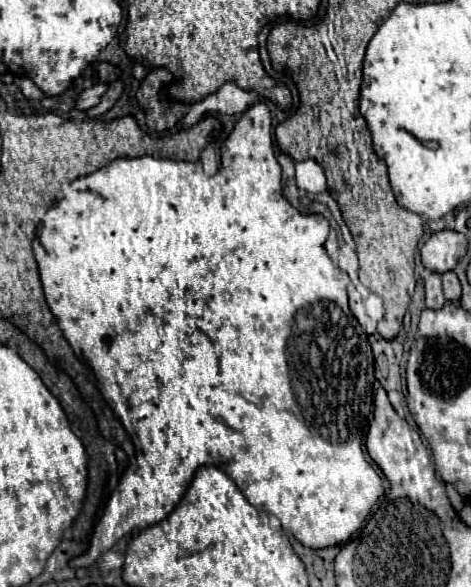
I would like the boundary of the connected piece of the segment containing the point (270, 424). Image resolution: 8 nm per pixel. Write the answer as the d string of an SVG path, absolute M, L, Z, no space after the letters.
M255 102L247 108L241 120L235 124L233 132L221 146L223 166L217 174L207 176L201 168L201 162L183 162L167 158L117 158L97 172L77 178L75 182L63 186L63 198L47 210L43 216L41 246L45 248L45 266L41 268L41 284L45 300L55 316L63 336L72 346L83 340L81 350L74 349L80 360L89 362L93 368L99 392L107 404L115 410L126 432L130 434L135 448L136 464L129 466L117 488L113 490L101 520L95 526L91 546L69 560L71 568L91 566L103 552L111 550L123 536L143 530L151 524L161 522L171 510L179 504L181 496L191 484L193 472L199 466L207 466L209 458L217 458L219 466L231 474L239 490L247 500L275 514L283 528L289 530L303 546L309 548L327 548L335 544L348 542L349 536L356 532L371 513L373 504L384 495L383 480L371 464L367 464L361 452L361 430L369 426L373 412L373 352L367 342L367 334L355 320L349 298L347 284L349 276L333 266L331 258L325 252L325 238L329 234L329 222L323 214L303 214L283 196L281 190L281 164L273 154L271 112L265 102Z

